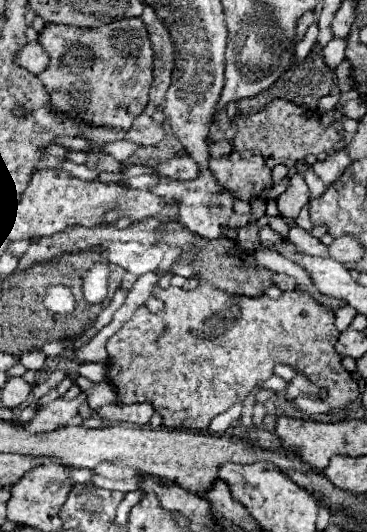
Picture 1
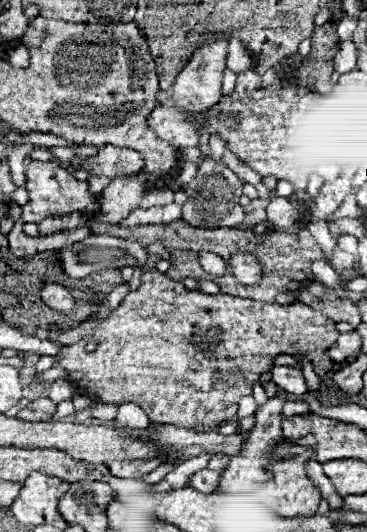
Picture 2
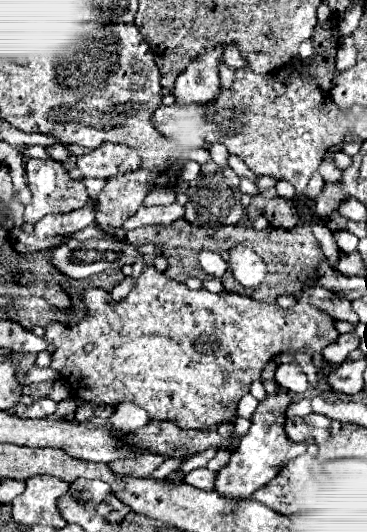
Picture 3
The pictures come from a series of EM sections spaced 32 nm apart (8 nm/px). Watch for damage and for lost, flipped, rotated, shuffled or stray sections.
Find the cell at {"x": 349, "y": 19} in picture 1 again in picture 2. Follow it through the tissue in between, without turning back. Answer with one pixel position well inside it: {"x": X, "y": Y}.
{"x": 352, "y": 7}

